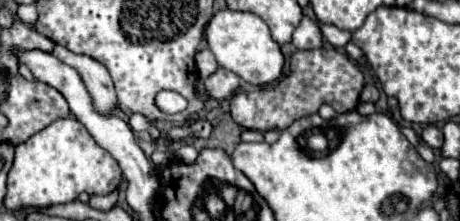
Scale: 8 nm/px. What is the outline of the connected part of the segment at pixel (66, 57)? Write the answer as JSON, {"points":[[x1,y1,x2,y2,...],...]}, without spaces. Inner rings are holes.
{"points":[[54,45,52,53,62,63,74,67,80,73,80,77,82,77,88,93,94,99,96,111,100,111,100,113,112,113,116,109,116,93,114,93,112,77,108,75,108,69,102,63,98,63,96,59,92,59,88,55,76,55,76,53,68,51,62,45]]}

